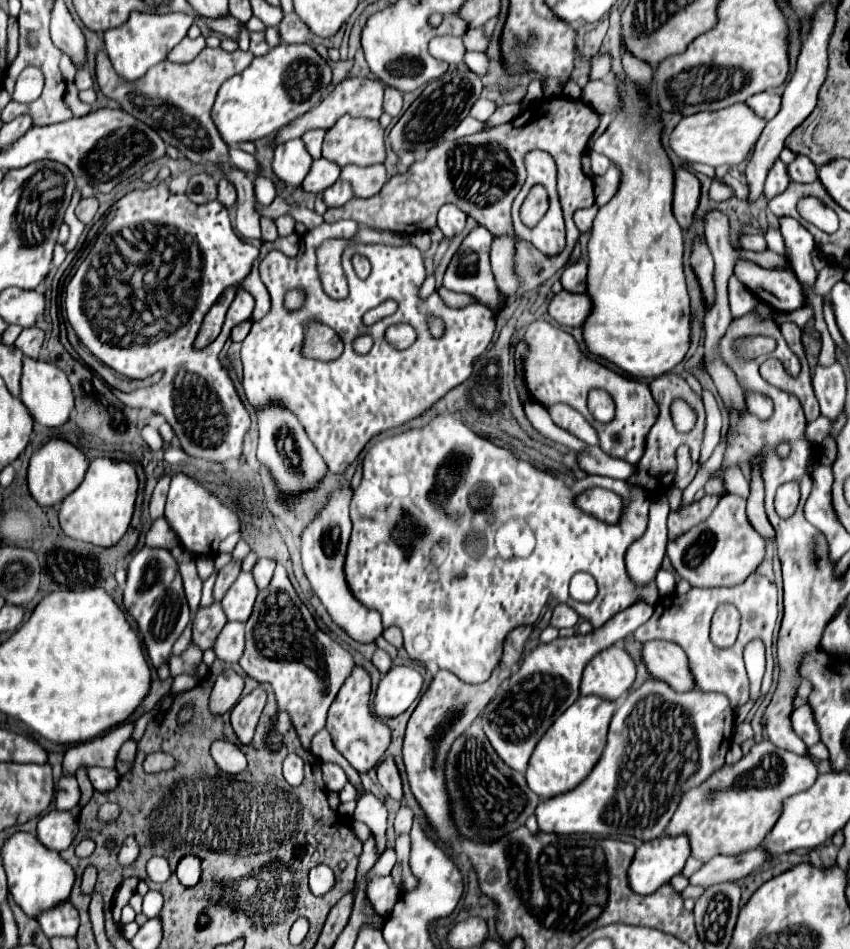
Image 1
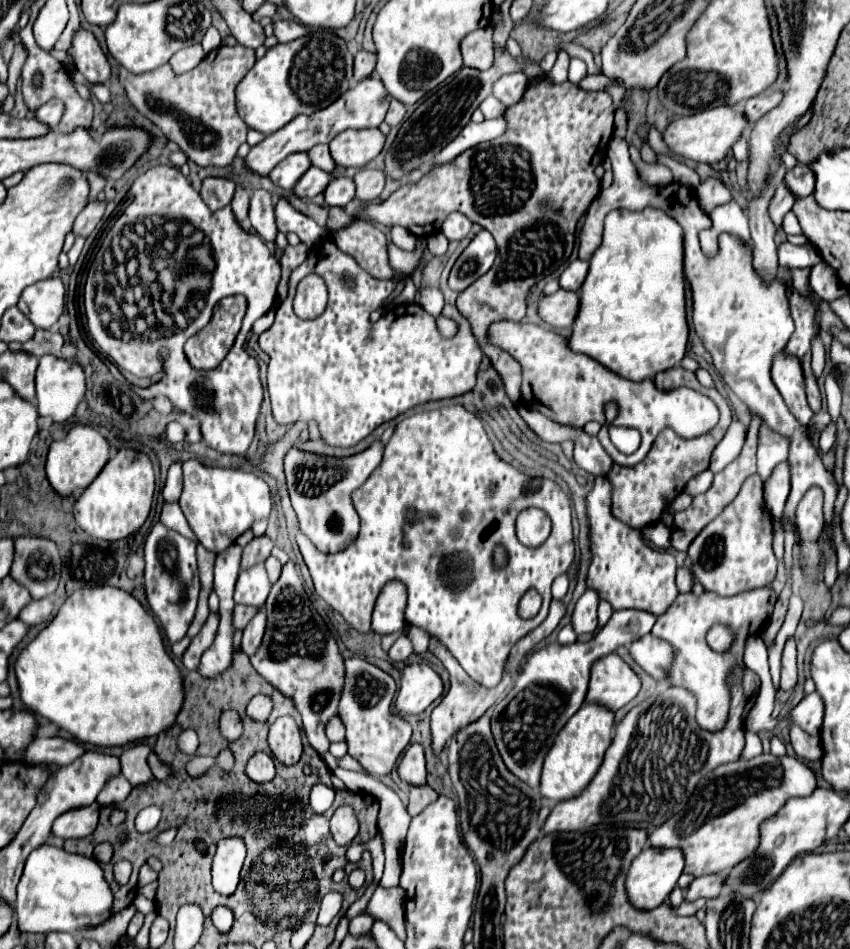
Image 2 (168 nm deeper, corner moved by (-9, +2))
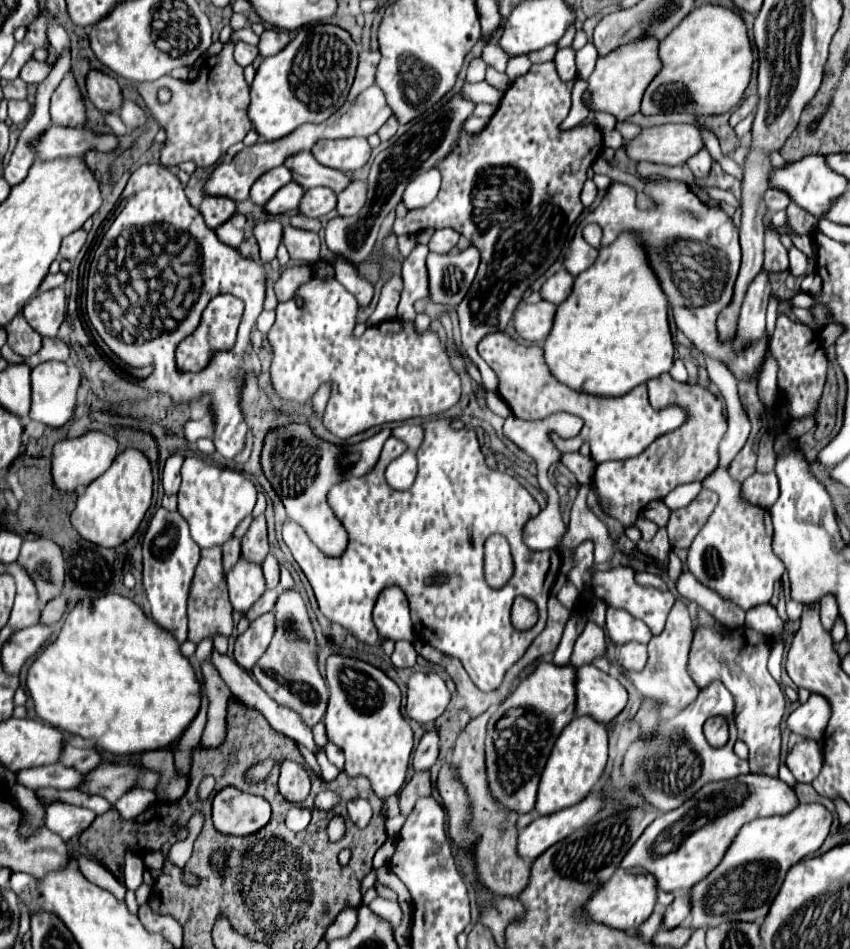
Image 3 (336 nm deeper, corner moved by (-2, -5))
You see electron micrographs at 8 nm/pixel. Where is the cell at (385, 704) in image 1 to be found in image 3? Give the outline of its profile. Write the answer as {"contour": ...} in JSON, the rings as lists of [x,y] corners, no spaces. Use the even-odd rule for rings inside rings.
{"contour":[[[413,673],[407,681],[405,713],[417,723],[433,723],[447,707],[451,693],[437,673]]]}

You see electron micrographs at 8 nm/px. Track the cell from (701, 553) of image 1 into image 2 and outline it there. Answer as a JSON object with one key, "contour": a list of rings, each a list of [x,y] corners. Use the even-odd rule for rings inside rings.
{"contour":[[[758,474],[748,476],[738,496],[708,524],[688,548],[694,578],[718,596],[736,596],[744,590],[766,588],[776,576],[776,556],[772,552],[772,516],[764,508],[762,480]]]}

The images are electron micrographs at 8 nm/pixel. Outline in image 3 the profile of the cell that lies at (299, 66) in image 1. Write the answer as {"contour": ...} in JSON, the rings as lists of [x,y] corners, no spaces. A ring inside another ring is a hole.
{"contour":[[[311,25],[297,31],[297,37],[277,55],[265,57],[249,87],[251,103],[247,115],[253,129],[265,141],[289,135],[303,123],[321,123],[347,99],[355,77],[359,47],[347,31],[335,25]]]}

